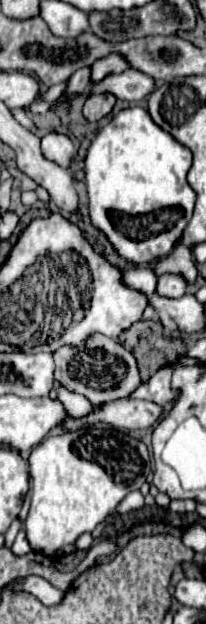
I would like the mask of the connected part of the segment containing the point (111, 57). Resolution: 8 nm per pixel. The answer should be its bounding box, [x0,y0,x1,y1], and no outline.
[91,53,129,81]

